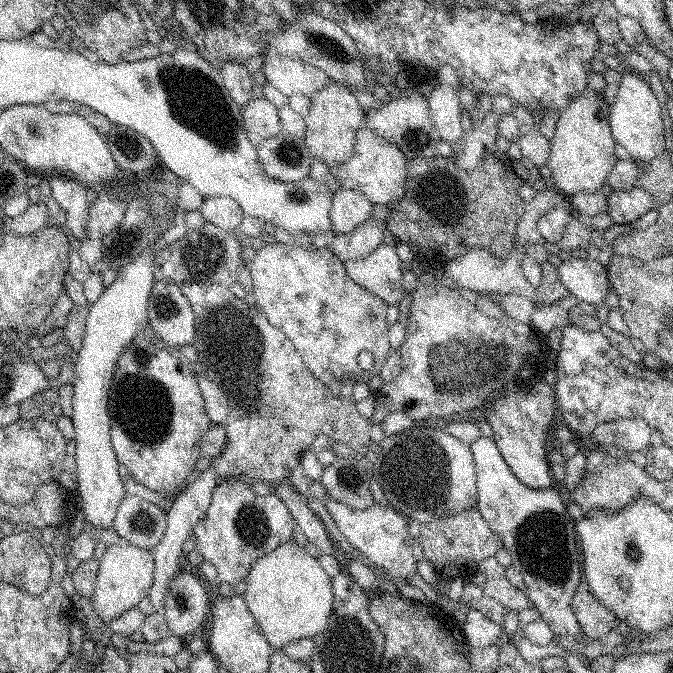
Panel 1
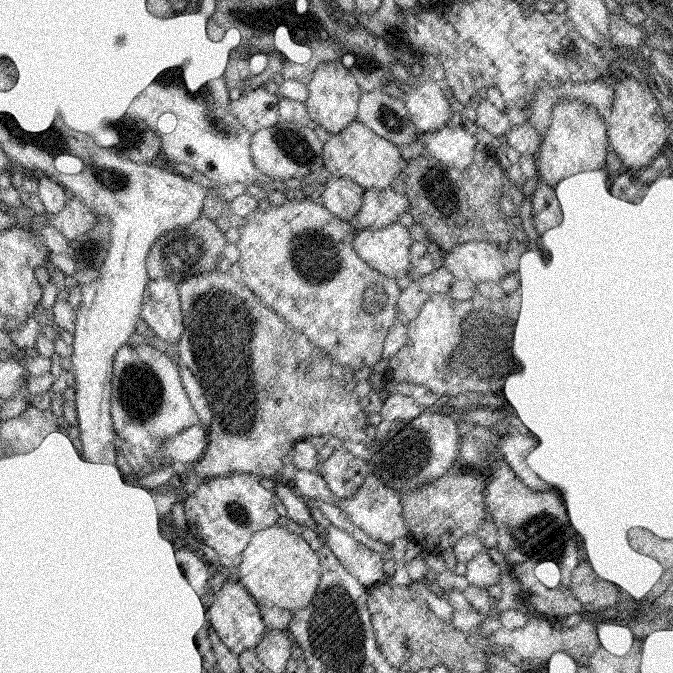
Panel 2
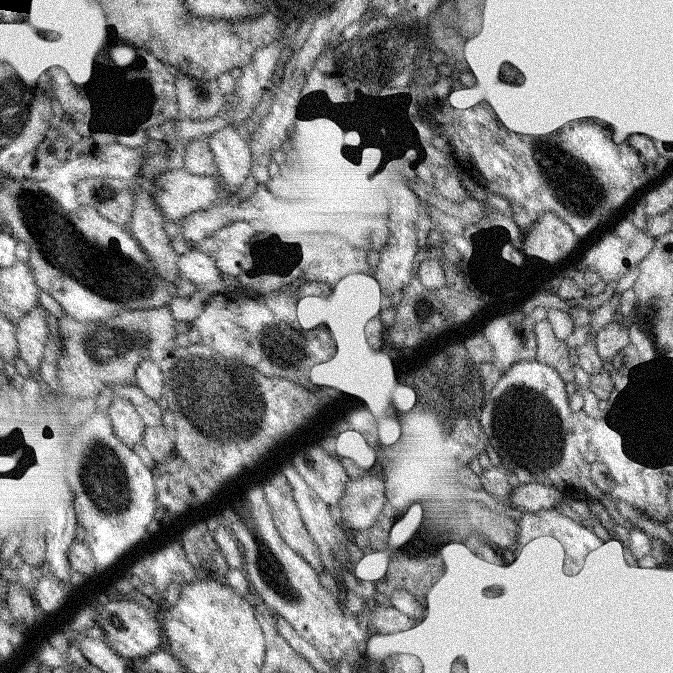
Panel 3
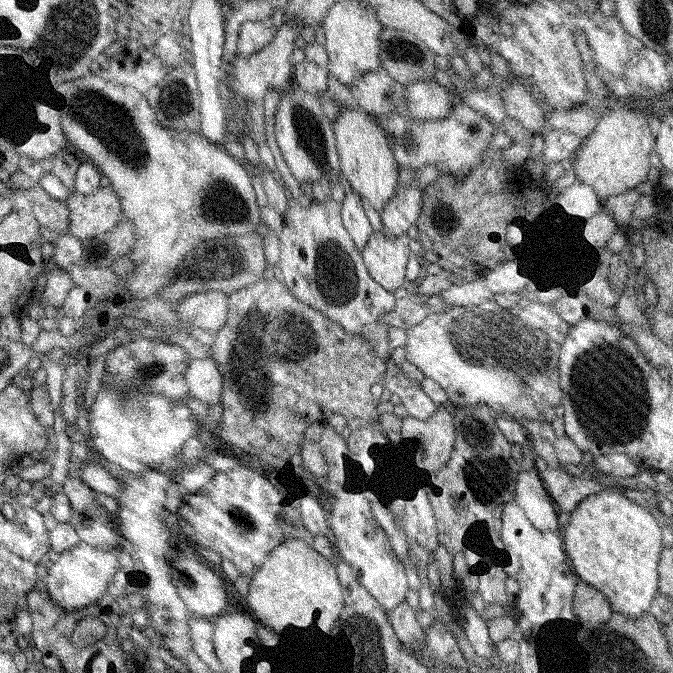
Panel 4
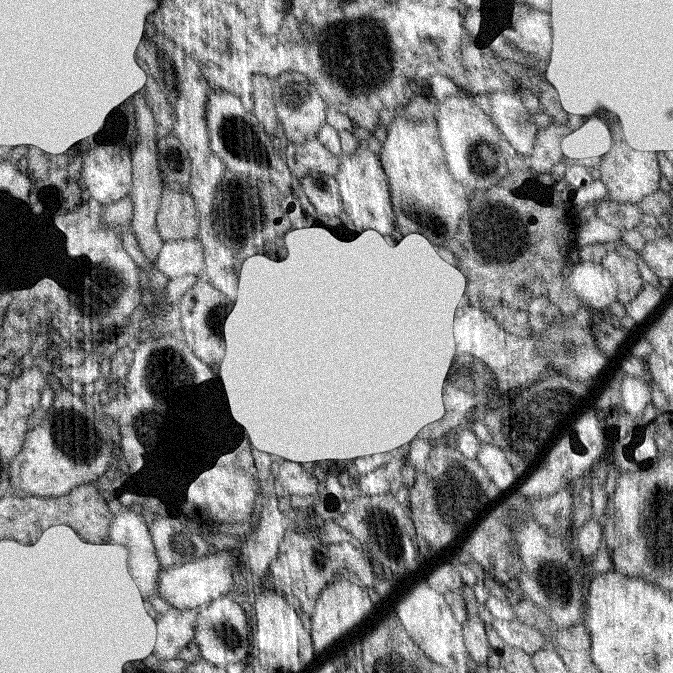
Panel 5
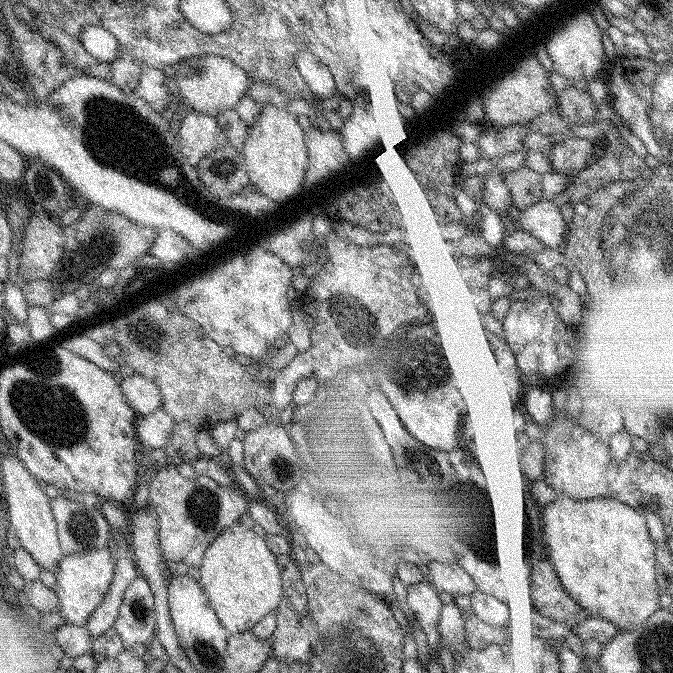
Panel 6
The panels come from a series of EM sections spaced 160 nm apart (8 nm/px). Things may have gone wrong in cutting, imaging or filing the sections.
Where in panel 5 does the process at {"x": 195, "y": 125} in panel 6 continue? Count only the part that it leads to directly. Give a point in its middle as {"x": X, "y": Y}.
{"x": 300, "y": 159}

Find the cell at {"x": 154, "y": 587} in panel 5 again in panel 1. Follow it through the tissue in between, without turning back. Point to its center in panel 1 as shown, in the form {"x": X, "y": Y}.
{"x": 114, "y": 322}

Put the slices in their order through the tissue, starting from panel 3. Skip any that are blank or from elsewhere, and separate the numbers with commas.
3, 4, 2, 1, 6, 5

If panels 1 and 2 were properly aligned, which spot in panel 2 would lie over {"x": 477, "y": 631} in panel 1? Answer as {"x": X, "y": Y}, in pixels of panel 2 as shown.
{"x": 458, "y": 611}

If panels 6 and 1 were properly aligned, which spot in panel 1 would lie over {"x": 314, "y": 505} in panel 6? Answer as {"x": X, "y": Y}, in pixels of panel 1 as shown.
{"x": 387, "y": 534}

